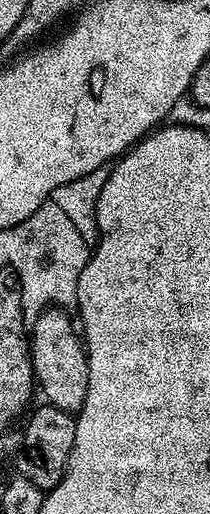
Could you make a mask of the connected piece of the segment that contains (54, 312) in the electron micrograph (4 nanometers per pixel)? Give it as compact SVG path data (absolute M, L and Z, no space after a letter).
M48 308L42 310L41 313L37 316L37 320L35 325L30 327L29 330L29 345L31 347L31 367L35 369L35 381L37 383L38 393L43 393L48 403L50 405L56 406L57 408L61 408L62 410L66 410L68 412L77 412L80 408L85 404L85 392L89 392L89 364L87 363L87 351L85 349L85 343L77 333L76 323L73 321L71 323L71 318L67 315L68 311L63 308Z

